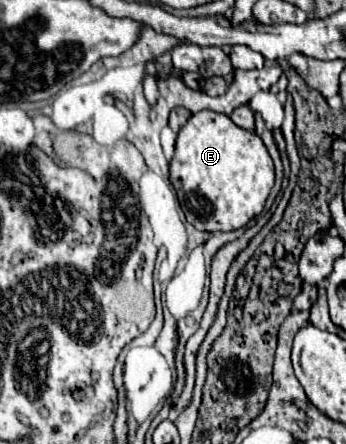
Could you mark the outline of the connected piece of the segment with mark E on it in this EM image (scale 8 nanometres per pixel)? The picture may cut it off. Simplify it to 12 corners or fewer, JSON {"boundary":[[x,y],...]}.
{"boundary":[[194,113],[170,181],[198,231],[264,209],[274,163],[228,115]]}

